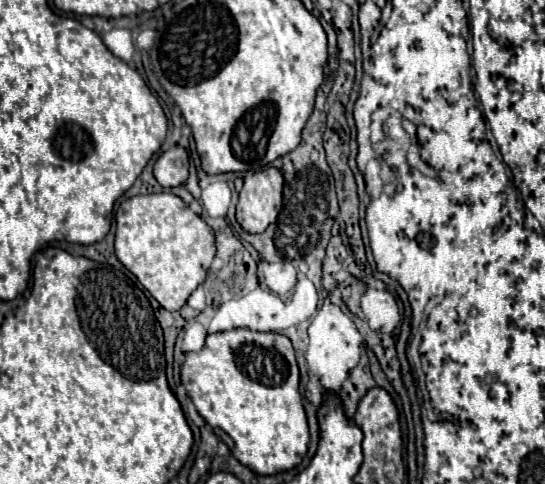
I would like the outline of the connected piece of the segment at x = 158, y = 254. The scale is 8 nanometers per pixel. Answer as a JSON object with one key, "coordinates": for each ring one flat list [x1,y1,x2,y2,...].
{"coordinates":[[176,194,134,196,116,210,116,256,140,284,166,308,180,310,188,296,206,280,216,256,212,228]]}

